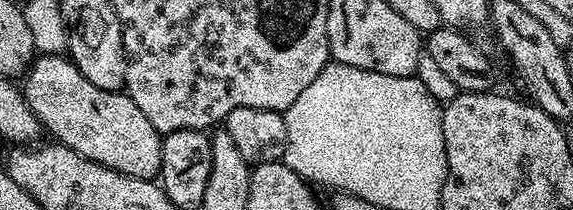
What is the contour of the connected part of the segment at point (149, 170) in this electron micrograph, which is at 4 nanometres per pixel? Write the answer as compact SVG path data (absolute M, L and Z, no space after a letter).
M58 54L37 57L23 75L22 89L24 99L27 100L28 107L34 112L34 116L38 116L41 127L47 133L49 130L56 137L53 139L59 145L68 146L84 158L102 164L111 170L117 170L119 174L129 174L131 178L152 180L159 175L162 160L162 148L160 147L162 136L154 128L154 124L146 120L142 108L134 104L134 100L127 92L94 88L94 84L90 84L90 80L86 80L82 72L78 72L71 58Z

